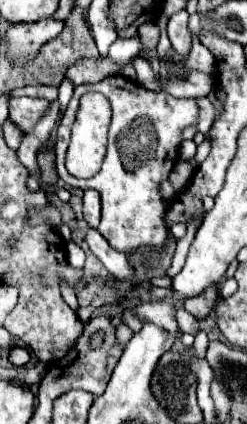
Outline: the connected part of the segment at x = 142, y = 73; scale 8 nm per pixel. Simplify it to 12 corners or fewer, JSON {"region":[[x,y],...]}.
{"region":[[136,57],[136,81],[156,91],[154,73],[144,57]]}

